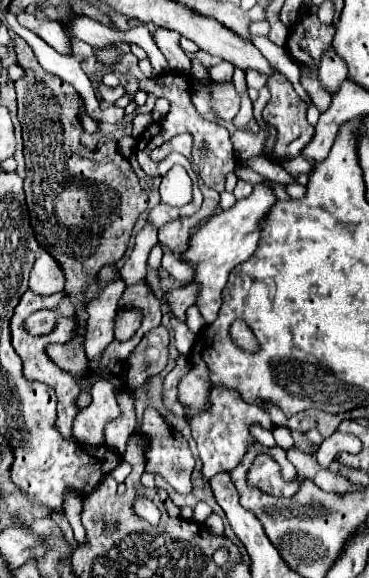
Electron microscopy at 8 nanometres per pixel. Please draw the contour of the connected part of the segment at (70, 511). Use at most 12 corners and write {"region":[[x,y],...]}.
{"region":[[82,494],[64,498],[64,516],[74,530],[74,538],[84,542]]}

